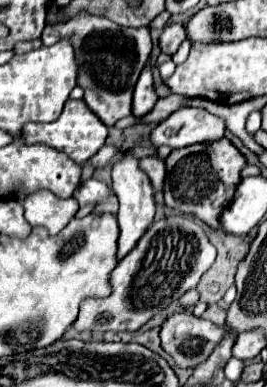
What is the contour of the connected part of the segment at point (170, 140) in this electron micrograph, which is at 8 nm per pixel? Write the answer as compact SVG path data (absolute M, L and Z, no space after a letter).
M181 107L163 119L149 135L153 147L167 145L171 149L187 147L193 143L205 143L221 139L225 133L225 121L211 115L201 107Z

